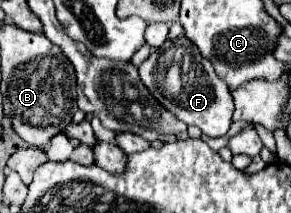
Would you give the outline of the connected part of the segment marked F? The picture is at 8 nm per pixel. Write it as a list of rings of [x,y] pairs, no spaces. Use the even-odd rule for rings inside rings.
[[[184,35],[166,41],[160,49],[156,49],[142,65],[140,65],[140,79],[148,87],[148,91],[180,121],[186,125],[196,125],[202,129],[208,137],[222,137],[226,135],[230,123],[232,123],[232,95],[214,73],[214,67],[210,61],[206,61],[198,47],[188,41]],[[178,73],[178,75],[174,75]]]

